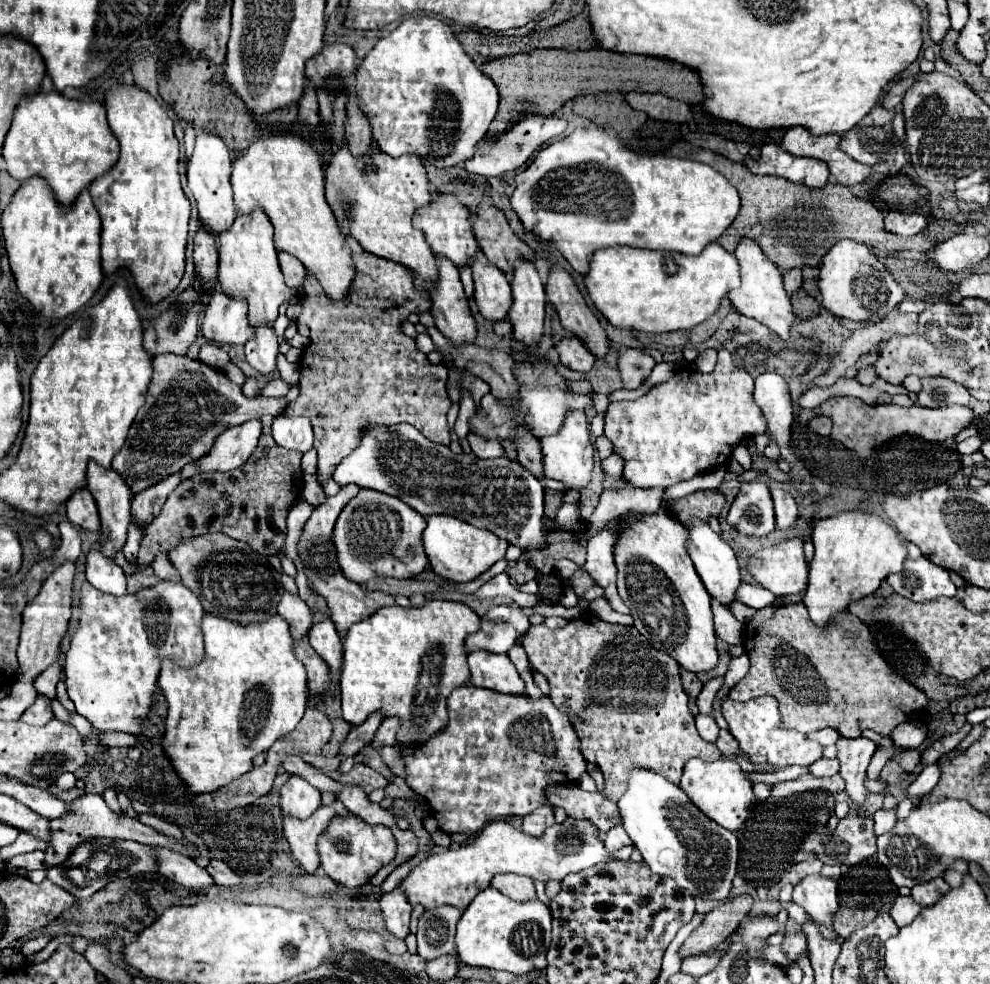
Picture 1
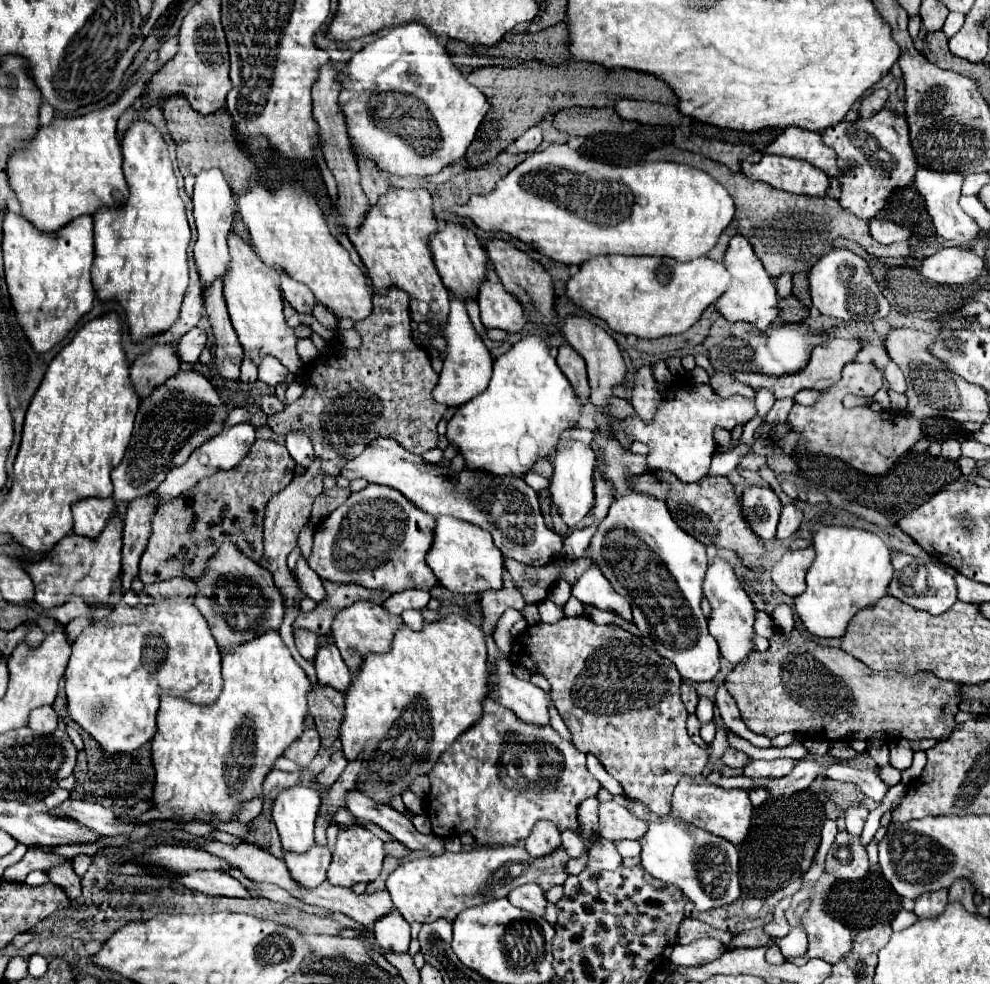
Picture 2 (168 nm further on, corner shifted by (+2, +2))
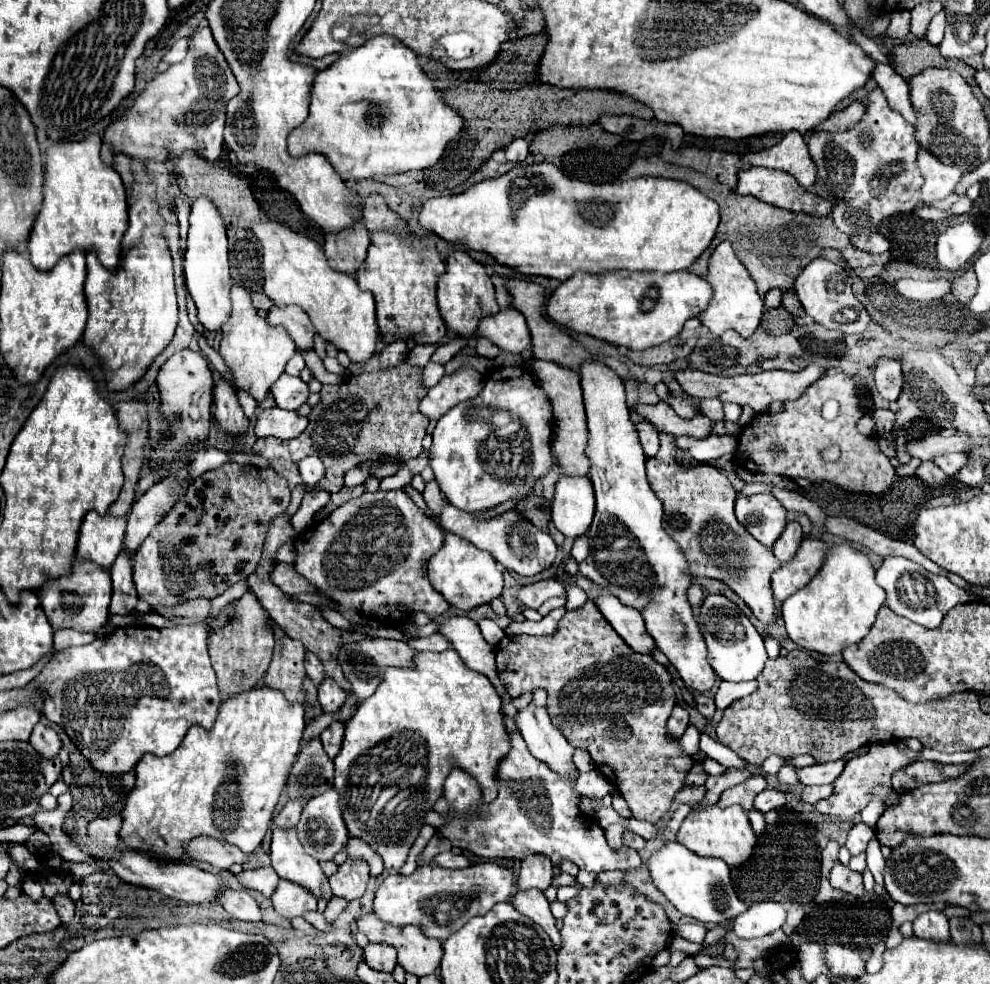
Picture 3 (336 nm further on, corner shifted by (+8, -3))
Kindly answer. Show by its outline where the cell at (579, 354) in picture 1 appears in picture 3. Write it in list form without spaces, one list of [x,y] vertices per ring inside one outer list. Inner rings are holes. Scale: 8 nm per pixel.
[[[530,360],[528,362],[532,374],[536,376],[538,384],[548,392],[552,408],[554,408],[554,438],[552,438],[552,452],[558,456],[558,464],[564,470],[564,474],[570,476],[588,476],[590,462],[584,454],[586,448],[586,414],[582,404],[582,388],[580,388],[580,376],[578,372],[570,368],[562,368],[562,364],[546,362],[546,360]]]

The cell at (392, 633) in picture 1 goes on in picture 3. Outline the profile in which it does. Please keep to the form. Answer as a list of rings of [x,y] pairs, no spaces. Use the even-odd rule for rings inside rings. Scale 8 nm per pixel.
[[[452,648],[444,652],[416,652],[414,668],[386,668],[376,692],[362,700],[356,714],[346,722],[342,750],[336,756],[342,762],[336,768],[334,786],[340,792],[340,806],[350,836],[364,838],[378,850],[388,870],[398,870],[406,862],[408,850],[422,826],[420,818],[442,796],[448,772],[454,766],[470,772],[480,782],[486,802],[490,802],[498,794],[494,770],[506,754],[508,736],[500,712],[500,696],[490,680],[470,670]]]

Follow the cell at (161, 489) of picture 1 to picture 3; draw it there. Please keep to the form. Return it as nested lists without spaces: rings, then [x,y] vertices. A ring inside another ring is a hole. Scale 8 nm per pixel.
[[[122,550],[122,554],[116,558],[114,566],[110,566],[112,576],[112,614],[130,614],[136,608],[138,594],[134,590],[132,582],[132,554],[128,550]]]

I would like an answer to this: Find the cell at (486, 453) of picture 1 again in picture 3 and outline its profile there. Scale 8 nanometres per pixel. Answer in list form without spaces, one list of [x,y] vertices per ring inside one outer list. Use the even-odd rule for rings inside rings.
[[[436,480],[426,482],[426,488],[424,488],[422,496],[424,496],[426,504],[430,506],[430,510],[432,510],[432,512],[438,516],[438,512],[440,512],[440,508],[442,508],[442,500],[440,500],[440,498],[444,498],[444,496],[442,496],[442,492],[440,492],[438,482],[436,482]]]

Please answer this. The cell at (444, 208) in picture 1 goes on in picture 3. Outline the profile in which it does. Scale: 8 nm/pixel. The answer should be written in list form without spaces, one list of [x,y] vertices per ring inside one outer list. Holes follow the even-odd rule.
[[[452,250],[446,258],[446,272],[438,278],[438,308],[446,326],[466,338],[476,330],[482,316],[498,312],[494,284],[486,274],[486,268],[472,260],[464,250]]]

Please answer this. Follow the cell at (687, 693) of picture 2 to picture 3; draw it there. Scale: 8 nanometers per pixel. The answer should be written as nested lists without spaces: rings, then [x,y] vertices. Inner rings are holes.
[[[676,704],[674,710],[672,710],[672,716],[668,720],[668,732],[670,732],[670,736],[680,738],[684,734],[684,730],[688,728],[688,724],[690,724],[688,712],[680,704]]]

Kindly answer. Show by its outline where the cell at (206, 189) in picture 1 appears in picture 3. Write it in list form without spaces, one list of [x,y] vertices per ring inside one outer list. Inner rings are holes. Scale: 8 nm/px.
[[[198,198],[192,204],[190,228],[188,228],[188,246],[184,252],[184,276],[188,294],[196,302],[198,320],[206,330],[220,330],[230,314],[230,286],[232,278],[228,272],[228,238],[226,224],[218,214],[218,208],[210,198]]]

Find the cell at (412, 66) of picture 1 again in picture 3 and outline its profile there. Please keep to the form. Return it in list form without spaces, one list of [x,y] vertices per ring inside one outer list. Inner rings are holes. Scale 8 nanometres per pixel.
[[[376,36],[372,40],[368,40],[366,44],[362,44],[360,48],[352,50],[350,54],[340,56],[332,66],[328,66],[326,70],[320,70],[320,74],[314,78],[312,84],[312,100],[310,100],[310,116],[308,120],[296,128],[290,138],[288,138],[288,150],[292,156],[302,156],[308,152],[318,152],[324,154],[330,164],[334,166],[334,170],[340,174],[342,180],[352,182],[352,180],[368,180],[368,178],[380,178],[380,176],[392,176],[392,174],[400,174],[400,172],[410,172],[410,170],[426,170],[432,168],[446,152],[448,144],[462,132],[464,128],[464,118],[460,116],[460,112],[456,108],[452,108],[450,104],[446,104],[442,92],[438,88],[434,88],[434,80],[428,78],[428,74],[422,70],[420,62],[418,62],[418,54],[414,54],[404,42],[400,42],[394,36]]]

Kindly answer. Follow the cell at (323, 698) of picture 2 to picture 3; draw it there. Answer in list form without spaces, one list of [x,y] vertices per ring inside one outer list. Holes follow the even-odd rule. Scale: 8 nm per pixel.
[[[332,722],[332,724],[320,734],[324,752],[330,756],[330,760],[334,760],[334,758],[338,756],[340,746],[342,746],[342,736],[344,736],[344,724],[342,724],[342,722]]]

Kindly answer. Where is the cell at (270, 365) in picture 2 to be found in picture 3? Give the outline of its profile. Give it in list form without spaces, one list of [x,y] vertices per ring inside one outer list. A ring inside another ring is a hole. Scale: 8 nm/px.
[[[282,374],[274,386],[270,388],[270,394],[274,396],[276,400],[276,406],[278,408],[284,408],[284,410],[296,410],[300,408],[306,398],[308,398],[308,386],[306,382],[302,382],[298,376],[290,376],[290,374]]]

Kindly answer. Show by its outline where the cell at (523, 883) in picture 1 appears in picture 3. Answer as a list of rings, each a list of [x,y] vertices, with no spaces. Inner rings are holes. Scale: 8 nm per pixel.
[[[520,890],[510,898],[510,904],[524,916],[532,918],[538,926],[542,926],[546,930],[546,934],[552,938],[554,946],[560,946],[560,932],[556,928],[556,920],[550,912],[548,900],[544,896],[544,892],[540,890]]]

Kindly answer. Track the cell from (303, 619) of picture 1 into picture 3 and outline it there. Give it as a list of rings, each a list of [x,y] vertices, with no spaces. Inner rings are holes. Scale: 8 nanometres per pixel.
[[[306,652],[304,666],[306,666],[306,674],[308,674],[316,684],[320,684],[320,682],[322,682],[322,678],[324,678],[324,668],[322,668],[320,660],[318,660],[312,652]]]

